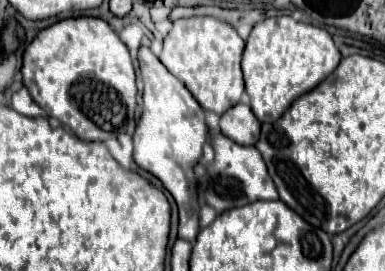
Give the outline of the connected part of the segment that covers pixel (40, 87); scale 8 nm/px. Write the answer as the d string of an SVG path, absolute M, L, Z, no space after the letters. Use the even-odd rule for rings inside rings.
M92 16L66 18L44 28L24 50L20 72L32 100L48 116L58 118L64 126L68 126L80 140L106 142L110 138L116 138L126 122L134 120L138 90L136 90L136 74L132 58L128 54L126 44L102 18Z

